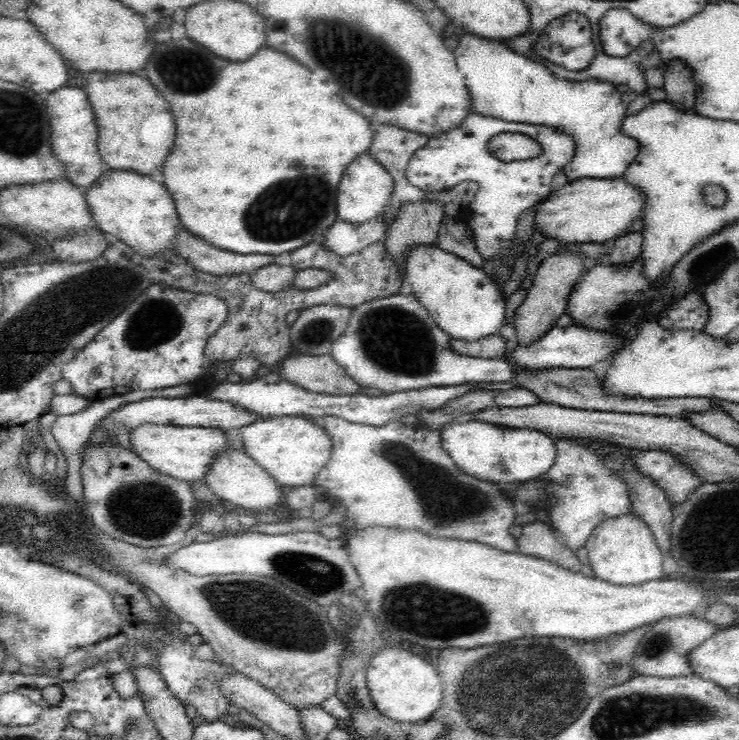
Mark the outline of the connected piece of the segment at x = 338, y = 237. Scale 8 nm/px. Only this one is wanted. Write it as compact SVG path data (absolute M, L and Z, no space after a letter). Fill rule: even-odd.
M378 216L364 224L350 224L350 221L336 219L323 236L325 250L340 256L360 252L366 246L385 238L390 224L388 218Z

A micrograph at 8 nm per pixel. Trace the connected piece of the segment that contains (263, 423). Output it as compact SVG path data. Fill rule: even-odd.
M302 415L272 416L258 419L252 424L240 427L236 432L242 437L243 448L264 470L276 481L278 486L304 486L312 485L316 475L326 466L332 454L333 444L328 431L322 424L313 423L304 419Z

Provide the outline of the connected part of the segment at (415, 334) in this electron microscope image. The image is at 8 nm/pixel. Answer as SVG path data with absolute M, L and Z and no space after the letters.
M410 291L378 297L351 310L344 334L331 346L332 358L364 388L393 393L412 389L497 382L515 382L516 371L505 358L476 358L451 349L456 341L434 322Z

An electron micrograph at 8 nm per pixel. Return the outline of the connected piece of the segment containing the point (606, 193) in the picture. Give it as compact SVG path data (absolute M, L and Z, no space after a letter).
M622 177L568 181L551 192L536 205L534 230L545 234L545 239L557 238L562 245L596 242L602 244L616 239L624 230L639 226L647 199L640 189L628 184Z

